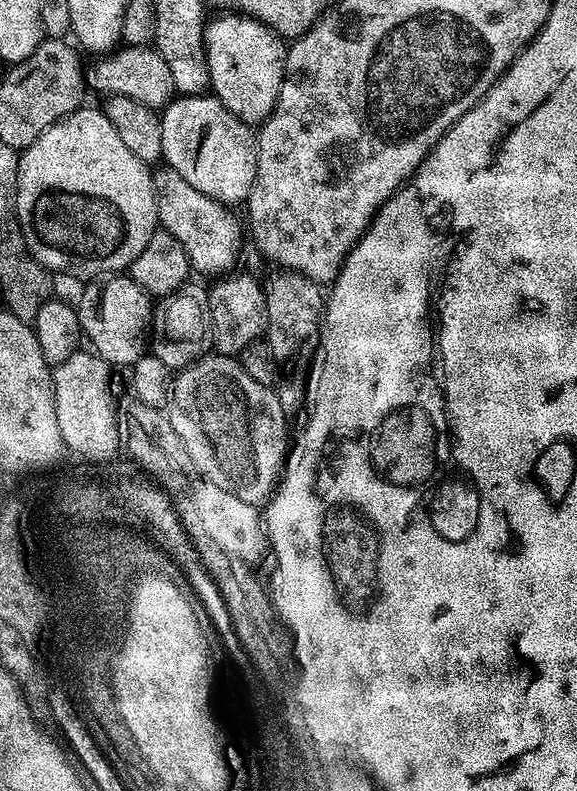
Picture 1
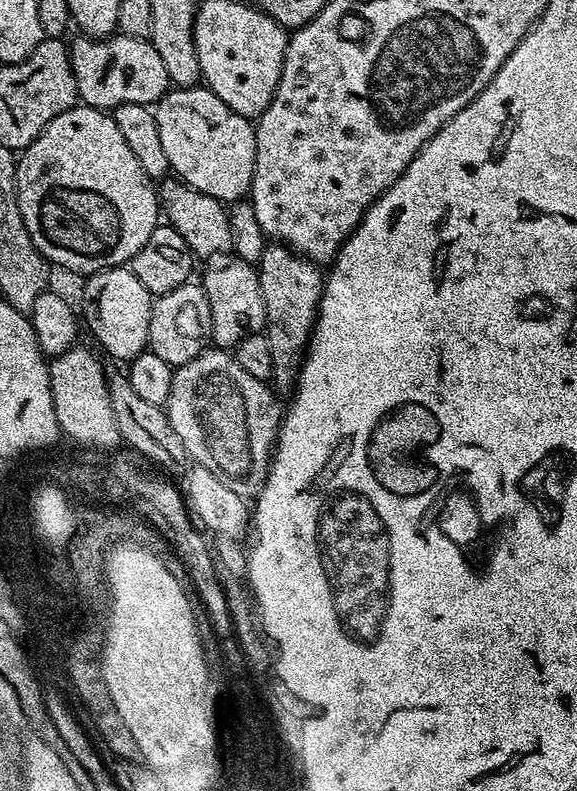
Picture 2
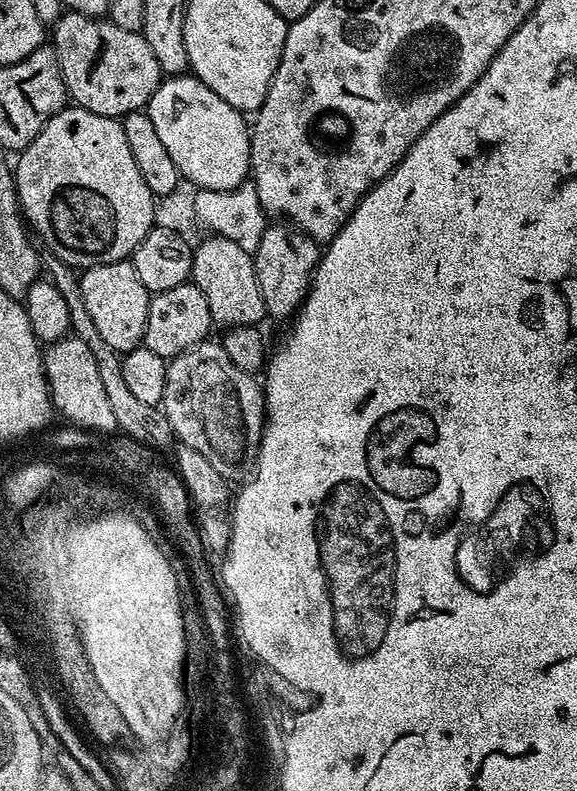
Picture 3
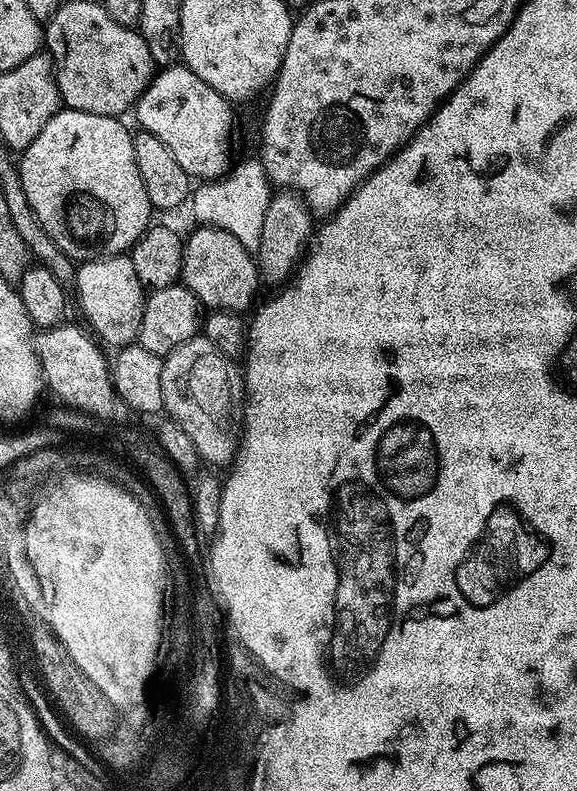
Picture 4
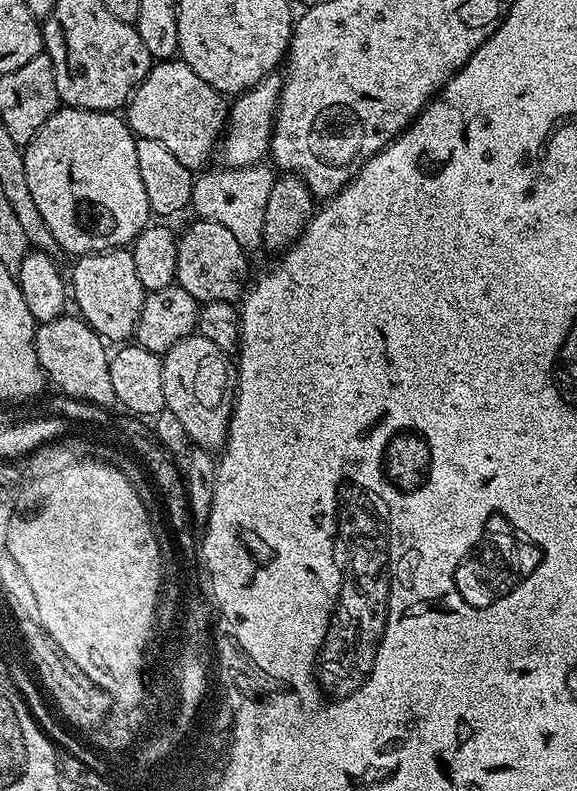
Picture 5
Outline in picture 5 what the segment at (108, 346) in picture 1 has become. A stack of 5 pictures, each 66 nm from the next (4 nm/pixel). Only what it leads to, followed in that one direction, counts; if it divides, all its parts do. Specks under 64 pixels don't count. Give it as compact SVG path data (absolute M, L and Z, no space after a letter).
M131 251L95 252L93 256L79 257L75 263L72 280L70 276L70 292L76 295L79 315L105 341L131 341L136 335L146 295L142 282L138 282L138 273L134 271Z

